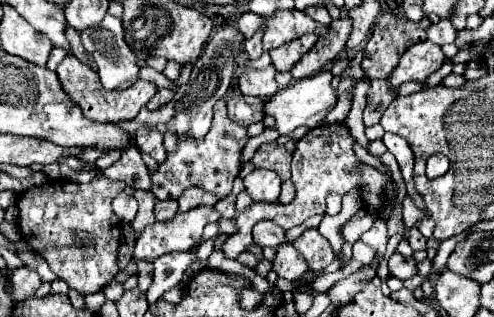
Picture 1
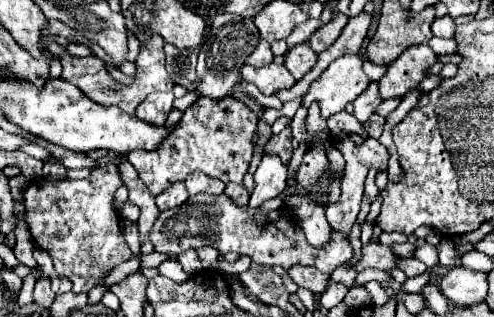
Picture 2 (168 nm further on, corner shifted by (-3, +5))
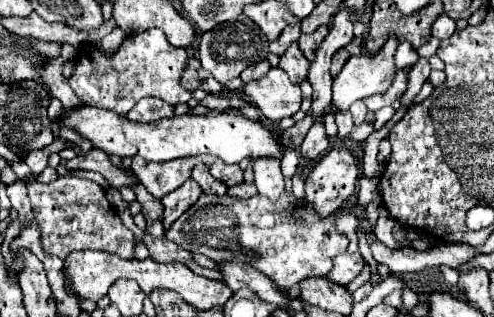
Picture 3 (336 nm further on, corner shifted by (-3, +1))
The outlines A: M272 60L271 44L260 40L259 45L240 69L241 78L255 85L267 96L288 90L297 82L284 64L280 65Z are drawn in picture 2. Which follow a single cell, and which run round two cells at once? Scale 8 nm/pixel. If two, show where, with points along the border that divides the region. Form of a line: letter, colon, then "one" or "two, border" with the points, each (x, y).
A: two, border (273, 62), (259, 67), (244, 64)

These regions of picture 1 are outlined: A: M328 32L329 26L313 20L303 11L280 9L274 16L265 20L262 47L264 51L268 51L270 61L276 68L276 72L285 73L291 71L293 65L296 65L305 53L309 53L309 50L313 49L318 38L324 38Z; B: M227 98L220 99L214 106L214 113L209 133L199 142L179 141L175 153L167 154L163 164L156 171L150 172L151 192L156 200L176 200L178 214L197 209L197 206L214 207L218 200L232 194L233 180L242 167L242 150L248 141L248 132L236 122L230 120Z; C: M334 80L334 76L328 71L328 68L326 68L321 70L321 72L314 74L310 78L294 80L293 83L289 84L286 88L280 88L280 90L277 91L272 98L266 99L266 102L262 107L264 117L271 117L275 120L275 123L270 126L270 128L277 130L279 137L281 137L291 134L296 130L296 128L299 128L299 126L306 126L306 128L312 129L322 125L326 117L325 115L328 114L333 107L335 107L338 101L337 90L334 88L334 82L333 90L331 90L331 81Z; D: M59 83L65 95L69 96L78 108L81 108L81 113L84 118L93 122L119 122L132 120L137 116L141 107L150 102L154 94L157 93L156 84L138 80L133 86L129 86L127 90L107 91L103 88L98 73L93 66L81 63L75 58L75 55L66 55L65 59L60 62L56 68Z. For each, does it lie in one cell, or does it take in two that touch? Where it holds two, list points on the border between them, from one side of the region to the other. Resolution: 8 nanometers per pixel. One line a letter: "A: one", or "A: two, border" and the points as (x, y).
A: two, border (318, 37), (313, 34), (306, 34), (267, 50)
B: two, border (218, 199), (212, 193), (194, 186), (189, 187), (177, 200)
C: one
D: one

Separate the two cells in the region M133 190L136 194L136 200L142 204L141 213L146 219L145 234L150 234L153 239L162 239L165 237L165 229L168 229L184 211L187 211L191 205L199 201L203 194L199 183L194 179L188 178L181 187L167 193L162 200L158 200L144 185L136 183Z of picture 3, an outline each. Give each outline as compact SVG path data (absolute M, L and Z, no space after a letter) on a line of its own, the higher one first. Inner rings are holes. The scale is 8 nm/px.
M188 178L178 189L167 193L161 200L164 229L168 229L171 223L178 219L184 211L187 211L191 205L199 201L202 194L199 183L191 178Z
M136 183L133 190L136 194L136 200L142 204L141 213L146 219L145 234L150 234L153 239L162 239L165 237L163 225L163 206L161 200L153 197L144 185Z

